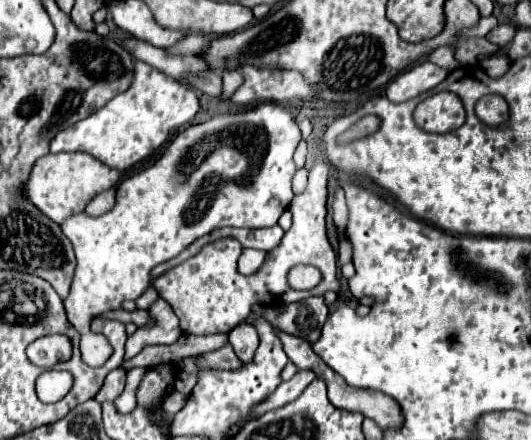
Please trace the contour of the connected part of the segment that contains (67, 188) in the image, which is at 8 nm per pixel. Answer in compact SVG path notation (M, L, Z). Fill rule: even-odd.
M50 153L46 157L42 157L40 161L36 161L26 193L28 199L42 211L46 213L52 221L56 221L58 225L70 217L72 213L80 213L84 211L86 203L98 195L104 189L114 187L120 181L120 171L112 169L104 163L100 163L98 159L94 159L88 153Z

